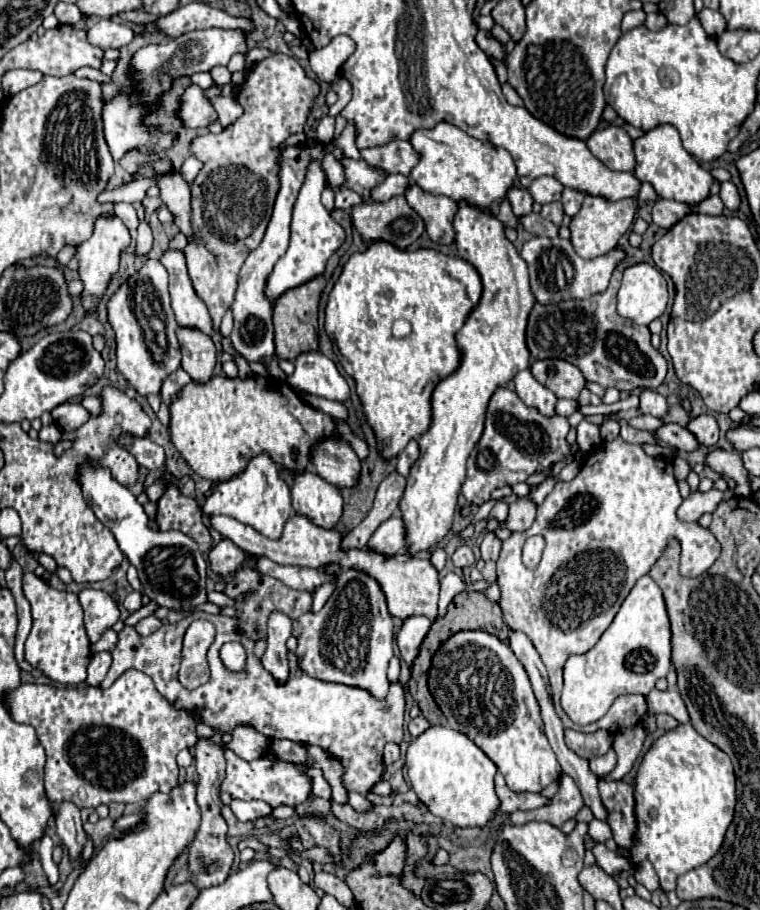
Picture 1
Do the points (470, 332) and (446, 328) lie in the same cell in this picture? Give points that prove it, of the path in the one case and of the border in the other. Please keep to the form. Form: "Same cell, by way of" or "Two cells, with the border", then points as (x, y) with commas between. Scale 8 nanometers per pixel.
Two cells, with the border (457, 370), (459, 365), (461, 365), (462, 353), (457, 345), (456, 336), (460, 331), (460, 326), (465, 324), (471, 311), (479, 304), (482, 295)

